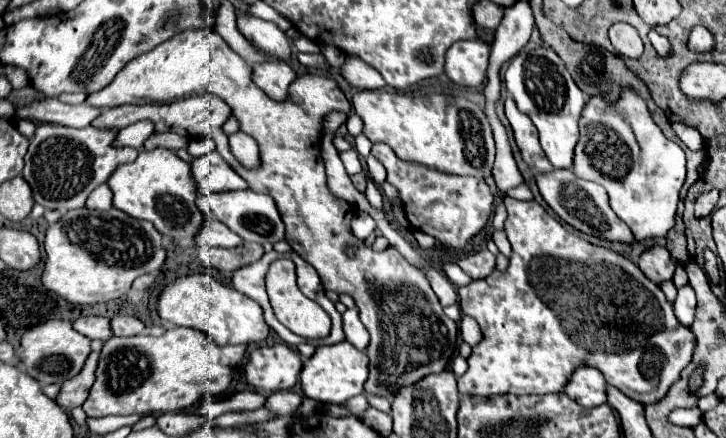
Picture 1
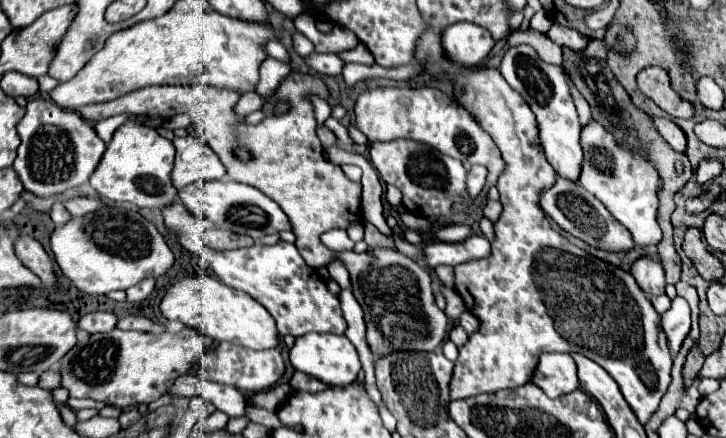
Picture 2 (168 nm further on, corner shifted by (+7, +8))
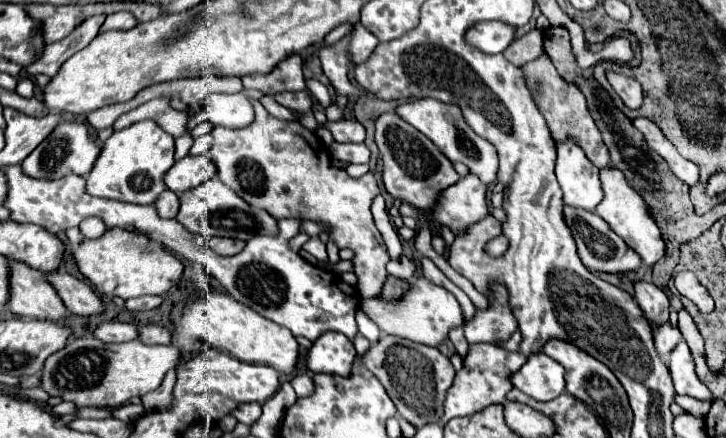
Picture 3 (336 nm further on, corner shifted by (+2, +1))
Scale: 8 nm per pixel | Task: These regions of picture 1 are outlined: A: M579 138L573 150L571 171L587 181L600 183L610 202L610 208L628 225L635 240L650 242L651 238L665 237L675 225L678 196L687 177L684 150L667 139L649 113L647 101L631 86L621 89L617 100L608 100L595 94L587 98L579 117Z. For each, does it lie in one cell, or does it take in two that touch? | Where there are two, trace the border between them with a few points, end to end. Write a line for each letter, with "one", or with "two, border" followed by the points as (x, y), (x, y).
A: one

